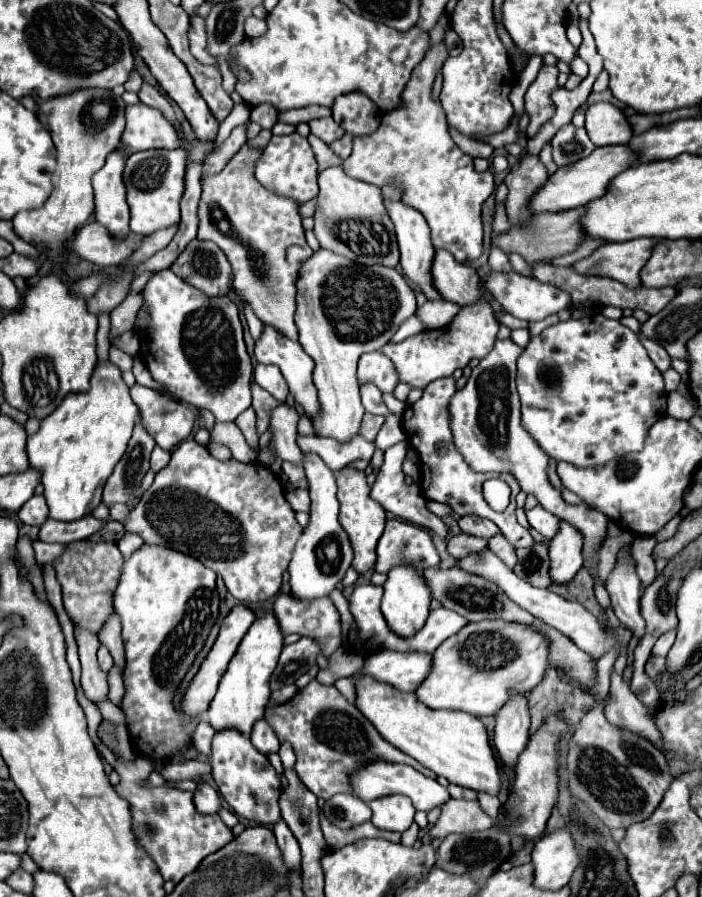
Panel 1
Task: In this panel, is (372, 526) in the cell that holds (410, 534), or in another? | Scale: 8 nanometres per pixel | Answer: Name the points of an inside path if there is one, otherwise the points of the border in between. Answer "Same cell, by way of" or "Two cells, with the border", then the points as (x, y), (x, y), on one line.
Two cells, with the border (374, 569), (374, 565), (376, 562), (376, 547), (379, 538), (381, 538), (381, 536), (383, 535), (386, 526), (386, 519), (389, 517)

